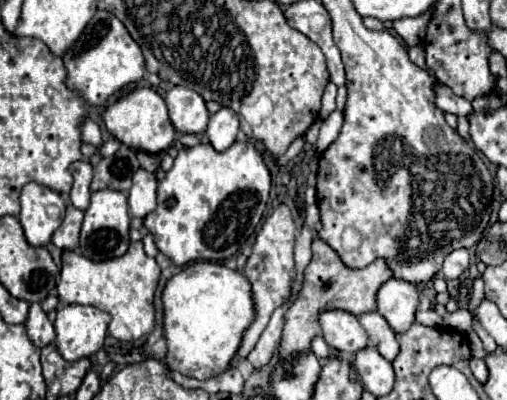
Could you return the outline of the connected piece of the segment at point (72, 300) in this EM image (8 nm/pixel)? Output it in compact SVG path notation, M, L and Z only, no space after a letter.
M132 242L128 252L118 258L94 262L74 250L62 252L62 270L58 282L58 298L62 304L90 304L110 314L108 332L122 342L146 336L154 328L154 290L158 286L160 268L154 258L146 256L142 242Z

